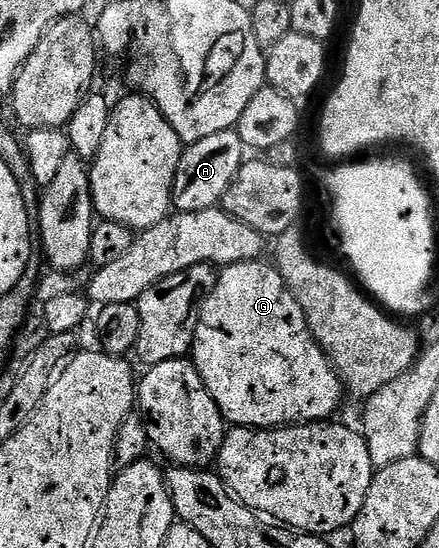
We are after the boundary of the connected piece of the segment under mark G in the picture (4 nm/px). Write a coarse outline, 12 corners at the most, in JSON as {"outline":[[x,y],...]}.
{"outline":[[223,265],[192,368],[234,427],[333,418],[344,393],[280,274]]}

